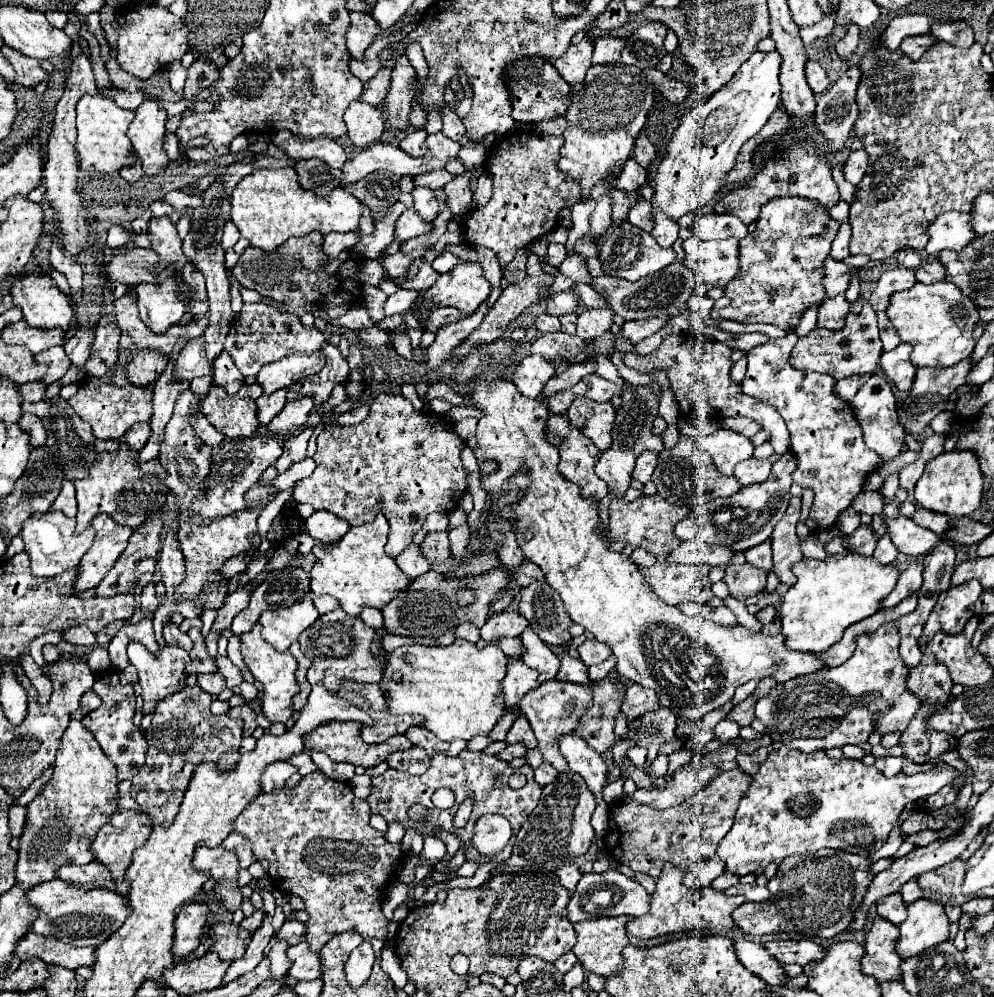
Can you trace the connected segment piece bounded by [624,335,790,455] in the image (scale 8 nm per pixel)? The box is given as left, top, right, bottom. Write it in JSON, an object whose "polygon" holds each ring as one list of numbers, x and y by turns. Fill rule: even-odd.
{"polygon":[[668,335,660,349,654,353,642,357,636,353,626,353,624,363,640,373,652,373,652,371,666,371,666,377,670,381,670,391,674,393,678,407,684,417,688,419,726,419,726,417,748,417,762,425,764,431,768,431,770,443,778,455,784,455,790,451,788,447,788,429,784,427,784,419,780,419,780,413,770,403,760,403,742,393,741,386,730,379,730,369,734,361,730,359,732,349,720,341,706,341,700,339,700,335]]}

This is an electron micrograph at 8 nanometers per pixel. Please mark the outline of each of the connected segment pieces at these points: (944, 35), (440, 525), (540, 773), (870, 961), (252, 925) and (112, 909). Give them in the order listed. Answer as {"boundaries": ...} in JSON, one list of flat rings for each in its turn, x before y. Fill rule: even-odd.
{"boundaries":[[[964,21,932,23,932,35,956,47,967,48,974,43,974,31]],[[440,511,440,513,428,515,424,527,426,527,428,531,440,531,440,529,446,529,446,527,448,527,448,513]],[[542,763,542,765,534,771,534,779,536,779,538,785,548,785,548,783,552,783,552,779,556,779,556,775,558,775,558,771,556,771,550,763]],[[874,919,872,929,866,935,866,955,862,959,864,975,872,975,876,981,892,981,902,979,900,963,902,959,896,955,896,939,900,931,896,925]],[[256,911,252,917,246,917,246,919,240,923,240,927,254,933,254,931,260,927,260,921,264,921,264,915,266,915,264,911]],[[52,879,48,883,42,883,34,887,28,893,30,903,40,911,38,919,32,925,32,931,44,937,58,937,64,943,74,943,76,947,86,945,100,945,108,935,118,931,120,923,124,923,128,915,128,899,120,897,116,891,94,887,94,889,82,889,72,887,72,883,62,879]]]}

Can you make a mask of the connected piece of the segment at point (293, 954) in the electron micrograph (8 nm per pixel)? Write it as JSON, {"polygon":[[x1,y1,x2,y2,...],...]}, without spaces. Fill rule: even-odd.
{"polygon":[[306,943,292,945,288,949,288,957,292,961,292,967,288,971,290,977,294,979,318,979,322,975,322,957,320,953,312,951]]}

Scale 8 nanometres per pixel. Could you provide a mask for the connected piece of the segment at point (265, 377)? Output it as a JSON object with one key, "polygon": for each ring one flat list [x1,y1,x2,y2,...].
{"polygon":[[314,351,312,355,286,355,280,361,274,361,260,369,258,383,264,387,264,393,274,393,282,387,290,387,300,379,320,371,324,367,324,355]]}

